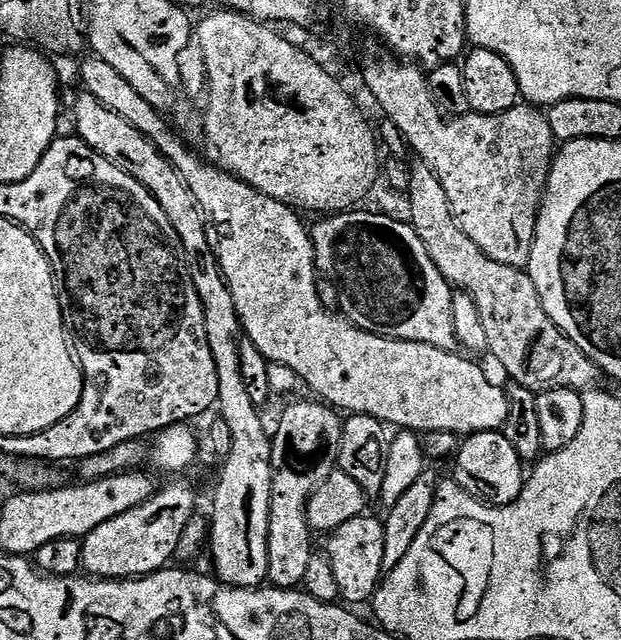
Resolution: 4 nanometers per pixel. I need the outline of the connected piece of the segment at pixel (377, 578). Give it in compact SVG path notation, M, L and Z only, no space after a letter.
M371 514L350 518L350 522L338 526L338 530L331 532L327 540L326 555L330 566L334 566L334 574L338 578L340 600L348 606L367 605L375 596L377 588L382 583L382 577L385 575L382 566L383 519L375 520Z

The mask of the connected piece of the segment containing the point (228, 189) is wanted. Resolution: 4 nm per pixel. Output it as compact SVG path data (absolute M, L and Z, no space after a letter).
M89 55L89 60L84 60L80 64L80 80L83 91L94 94L94 98L98 98L98 102L102 102L102 106L106 106L110 110L114 110L114 114L122 114L122 118L126 118L126 122L130 122L130 126L134 126L134 130L138 130L142 134L146 134L146 138L150 138L150 142L154 142L154 146L158 146L160 153L167 158L170 166L174 166L174 170L178 170L182 174L182 178L186 182L186 186L190 186L190 190L194 194L194 198L198 198L200 209L204 211L206 223L209 227L208 236L212 239L212 243L216 249L216 257L220 263L222 274L226 278L226 282L230 286L230 294L234 294L234 306L238 310L238 318L243 335L250 342L254 342L254 346L258 346L258 350L262 350L262 354L267 358L269 364L281 364L282 366L290 366L290 370L294 370L294 374L302 382L303 387L313 388L317 392L319 399L323 403L339 410L344 414L355 414L357 416L373 416L378 418L384 424L391 426L396 430L407 430L417 434L431 434L433 432L455 432L457 437L467 438L473 432L494 432L503 429L506 422L506 414L508 413L508 393L503 387L499 388L478 365L475 364L475 359L469 358L464 354L456 352L447 352L441 348L435 348L429 344L422 342L406 342L405 340L391 340L385 336L379 336L373 332L367 332L361 328L355 328L352 323L345 320L343 315L336 312L328 312L322 306L322 302L318 298L318 273L316 270L316 255L314 254L314 246L312 245L312 234L309 225L303 224L301 213L295 208L289 208L287 204L278 202L274 198L270 198L266 194L256 191L244 181L236 176L232 176L229 172L224 172L215 164L209 162L203 155L200 156L196 152L191 152L184 145L184 140L167 124L165 113L159 112L154 106L150 106L150 102L146 102L146 98L142 98L142 94L138 94L138 90L134 90L134 86L130 86L130 82L126 82L126 78L122 78L122 74L118 74L118 70L114 70L114 66L110 66L110 62L102 62L99 56Z

